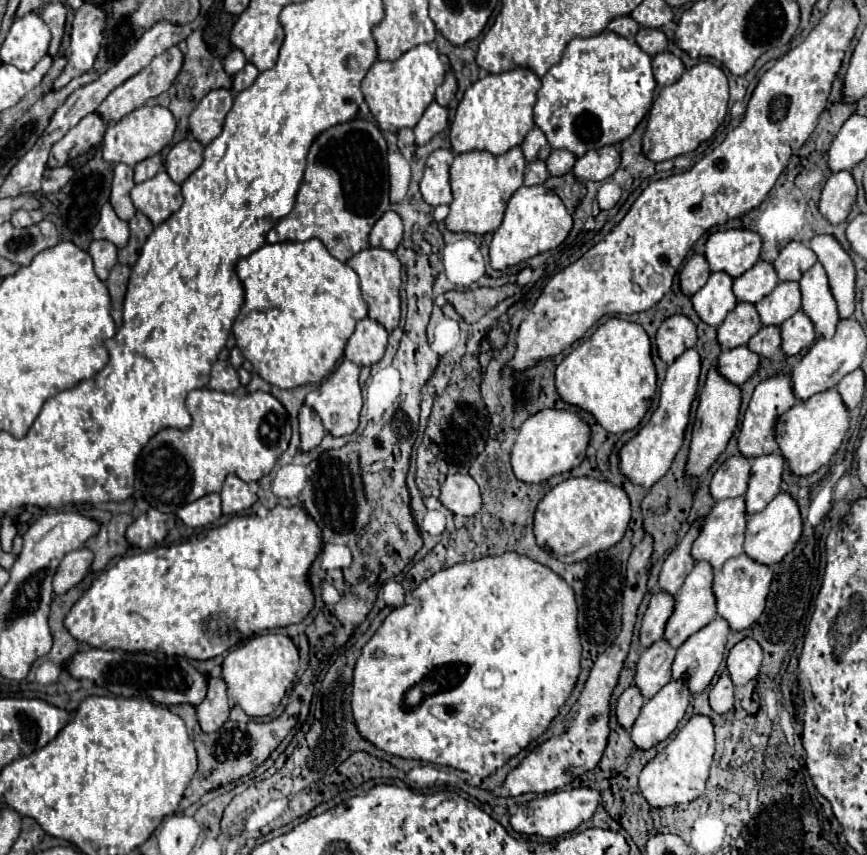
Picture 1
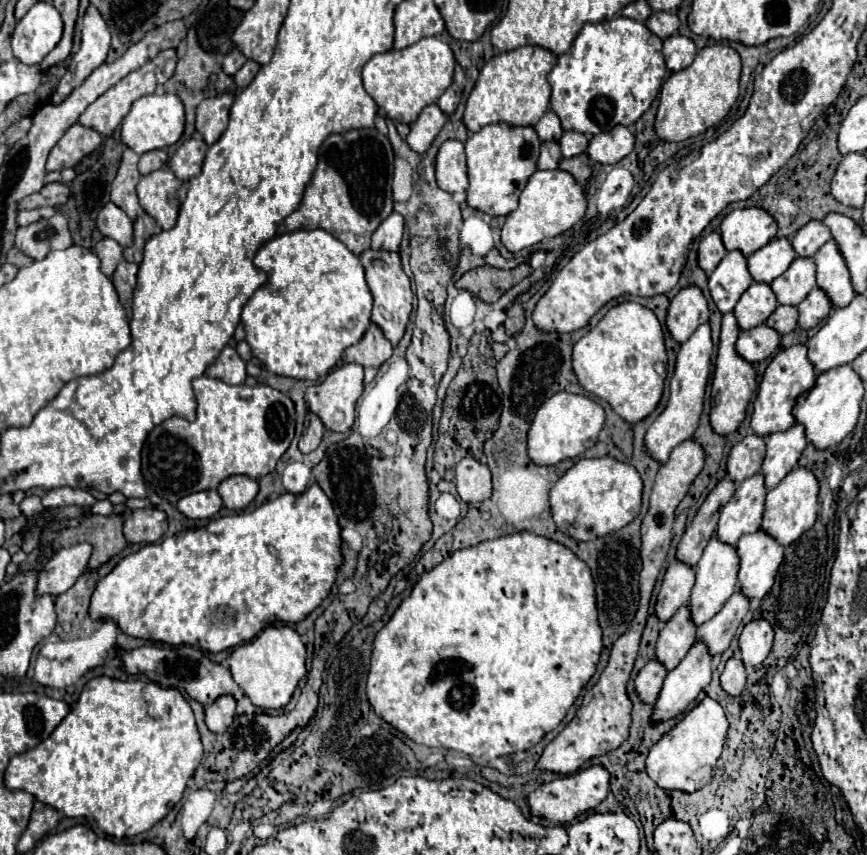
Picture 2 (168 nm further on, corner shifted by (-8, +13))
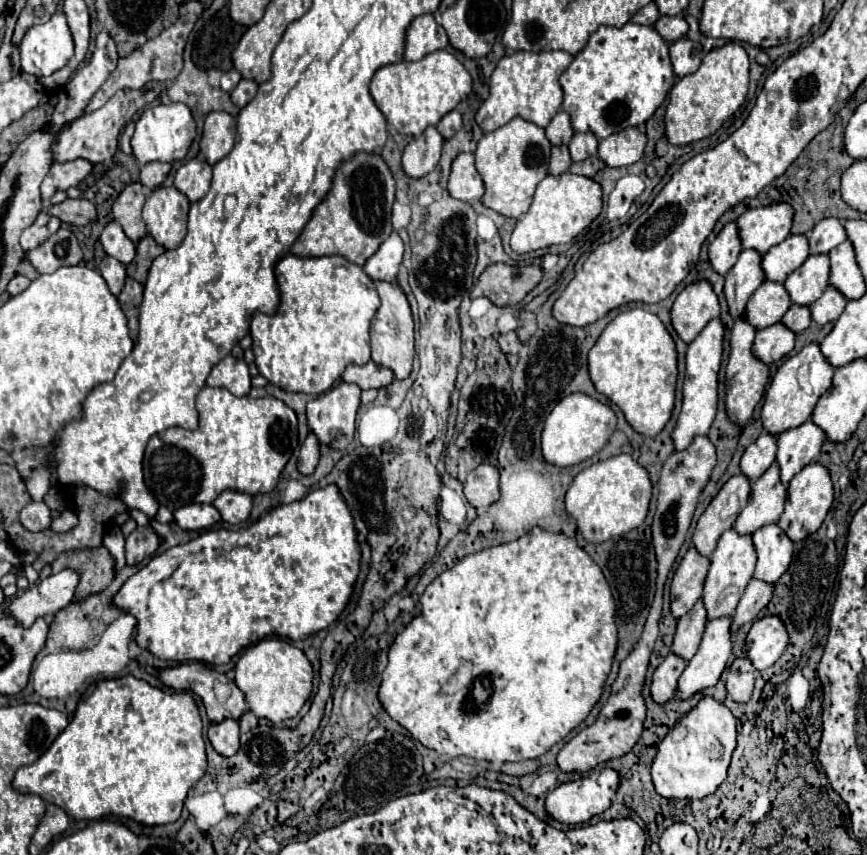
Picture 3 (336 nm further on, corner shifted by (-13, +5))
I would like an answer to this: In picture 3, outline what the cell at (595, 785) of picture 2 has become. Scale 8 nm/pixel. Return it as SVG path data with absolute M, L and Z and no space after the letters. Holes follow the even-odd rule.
M605 767L599 775L583 777L583 779L577 779L577 781L557 785L547 795L545 807L547 807L547 813L553 815L557 821L567 823L567 825L579 825L579 823L589 821L593 815L599 815L605 809L609 809L615 793L617 793L617 787L619 787L619 773L611 767Z

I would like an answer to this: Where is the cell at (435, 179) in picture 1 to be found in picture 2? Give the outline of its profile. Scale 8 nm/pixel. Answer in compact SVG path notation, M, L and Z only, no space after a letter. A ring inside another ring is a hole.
M448 139L440 145L436 157L436 181L446 193L464 193L468 189L464 143Z

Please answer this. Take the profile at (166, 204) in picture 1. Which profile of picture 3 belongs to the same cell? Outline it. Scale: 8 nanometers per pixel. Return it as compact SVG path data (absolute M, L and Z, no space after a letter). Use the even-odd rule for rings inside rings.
M157 187L143 207L149 235L165 249L177 249L187 233L189 199L175 187Z

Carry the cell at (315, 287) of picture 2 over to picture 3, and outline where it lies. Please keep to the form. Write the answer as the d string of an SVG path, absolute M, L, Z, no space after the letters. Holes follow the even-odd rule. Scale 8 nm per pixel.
M287 255L277 263L275 275L281 287L277 313L255 313L251 321L255 365L269 383L285 391L325 393L341 379L347 365L365 365L371 359L369 327L379 309L375 283L359 265L349 265L339 255Z

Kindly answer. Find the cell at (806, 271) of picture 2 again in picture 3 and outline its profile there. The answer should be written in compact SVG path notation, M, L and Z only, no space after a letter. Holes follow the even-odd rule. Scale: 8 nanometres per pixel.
M809 255L807 261L785 279L791 301L797 305L815 303L829 285L829 273L827 255Z

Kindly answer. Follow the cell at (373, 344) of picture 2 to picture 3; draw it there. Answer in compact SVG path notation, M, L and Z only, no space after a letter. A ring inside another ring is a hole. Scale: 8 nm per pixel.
M369 361L363 367L349 365L341 379L345 383L355 383L361 389L381 389L393 381L393 373L389 373L389 369L381 369L381 365L373 365L373 361Z

